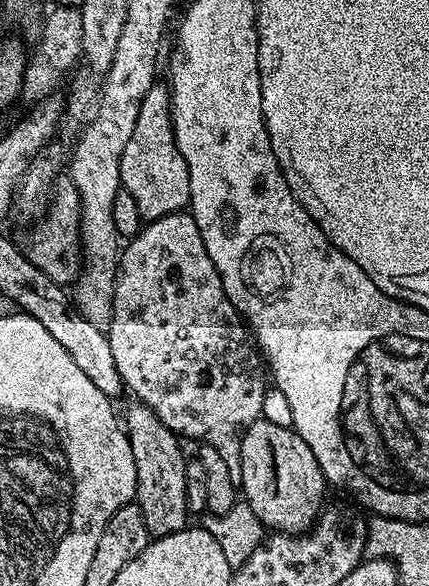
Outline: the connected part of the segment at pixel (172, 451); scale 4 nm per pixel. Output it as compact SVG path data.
M133 404L124 414L126 438L130 441L132 456L136 464L136 501L140 512L144 512L144 524L151 539L172 536L187 529L186 518L191 517L186 503L186 464L187 455L182 455L183 443L179 435L166 427L163 415L152 408Z

